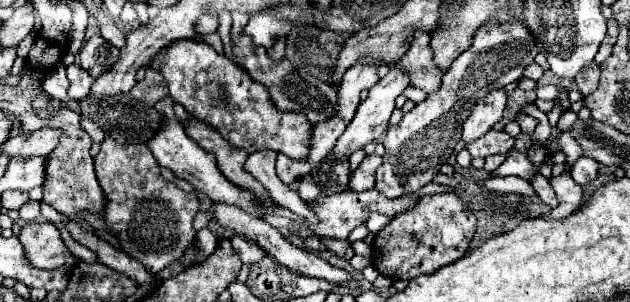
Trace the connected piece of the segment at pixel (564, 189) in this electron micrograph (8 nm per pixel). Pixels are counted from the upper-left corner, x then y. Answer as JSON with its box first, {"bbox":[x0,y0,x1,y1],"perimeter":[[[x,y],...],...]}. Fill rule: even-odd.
{"bbox":[543,172,583,220],"perimeter":[[[563,172],[559,178],[553,178],[551,186],[559,198],[559,206],[543,214],[543,220],[563,220],[583,206],[583,190],[579,184],[573,182],[569,172]]]}

